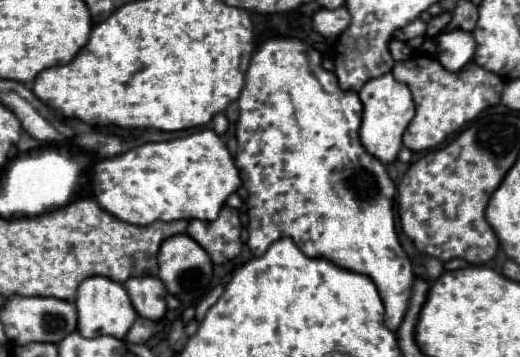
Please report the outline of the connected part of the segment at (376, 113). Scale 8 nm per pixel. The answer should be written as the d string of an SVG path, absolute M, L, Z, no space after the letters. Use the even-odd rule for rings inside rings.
M391 73L369 79L363 89L359 91L359 99L363 103L363 123L359 129L363 147L377 157L383 165L389 165L397 159L397 153L401 151L401 137L409 125L409 121L415 117L415 105L411 99L411 91L405 83L395 81Z

